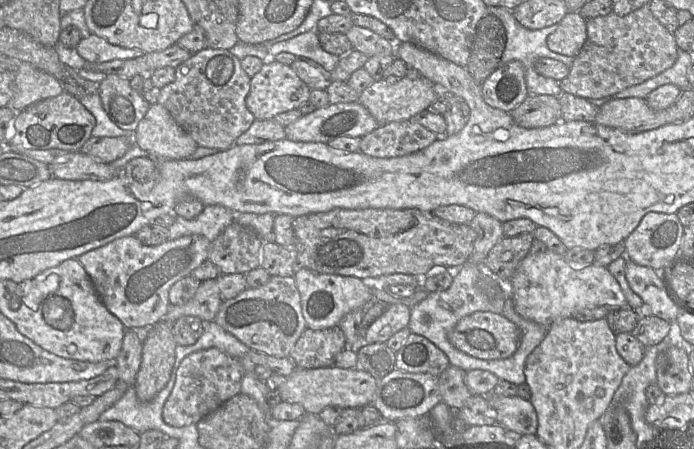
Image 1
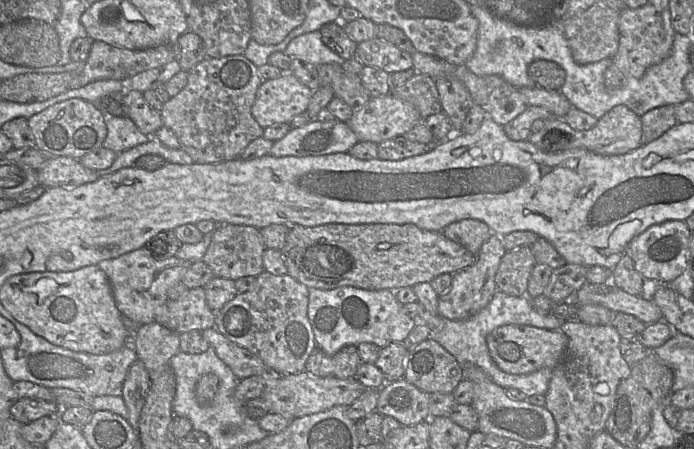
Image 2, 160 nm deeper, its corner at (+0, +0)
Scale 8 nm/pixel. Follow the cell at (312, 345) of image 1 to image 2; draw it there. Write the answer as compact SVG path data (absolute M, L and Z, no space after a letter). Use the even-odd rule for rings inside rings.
M355 345L344 346L334 355L328 355L316 347L316 349L307 359L305 371L317 377L336 377L340 379L347 379L355 377L357 368L361 363L363 363L363 361L359 355L357 346Z

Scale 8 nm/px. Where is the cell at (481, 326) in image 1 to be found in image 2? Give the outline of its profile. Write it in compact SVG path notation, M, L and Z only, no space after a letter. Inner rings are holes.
M508 324L494 329L486 338L487 347L497 366L510 374L529 374L543 368L554 369L565 358L568 337L561 330L529 325Z

